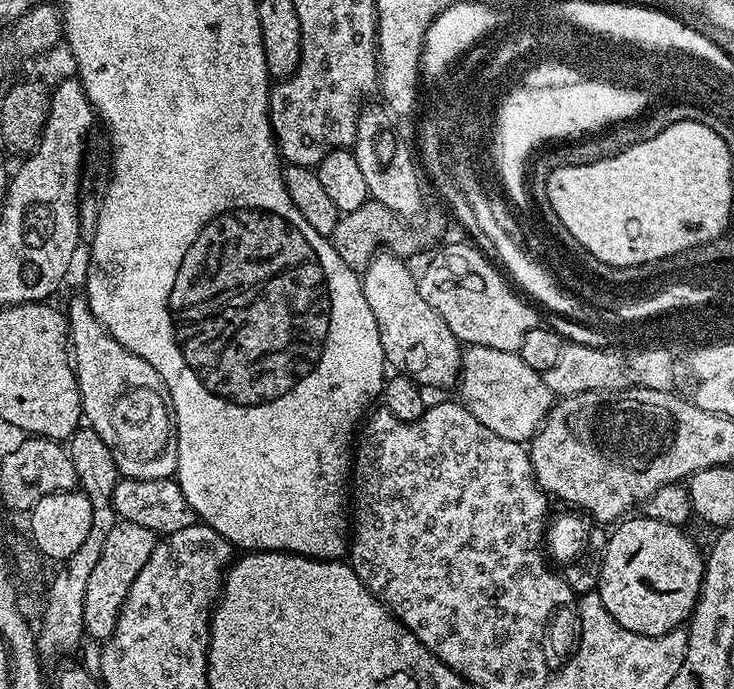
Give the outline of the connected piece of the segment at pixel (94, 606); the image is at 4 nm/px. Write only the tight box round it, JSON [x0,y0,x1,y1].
[84,520,157,642]

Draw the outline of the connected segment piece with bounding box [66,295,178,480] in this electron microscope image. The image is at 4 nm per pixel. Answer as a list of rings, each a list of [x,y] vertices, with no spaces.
[[[76,296],[66,307],[68,338],[70,341],[70,359],[76,369],[76,381],[80,391],[80,407],[87,427],[93,428],[110,446],[114,462],[121,477],[130,480],[167,480],[175,477],[178,466],[178,442],[176,441],[176,421],[168,391],[154,366],[138,354],[126,350],[94,318],[87,299]]]

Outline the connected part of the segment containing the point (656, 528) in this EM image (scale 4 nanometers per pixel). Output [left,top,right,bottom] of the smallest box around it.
[598,515,705,636]

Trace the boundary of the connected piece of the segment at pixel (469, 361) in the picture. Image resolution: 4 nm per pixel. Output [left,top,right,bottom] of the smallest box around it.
[458,344,554,444]

